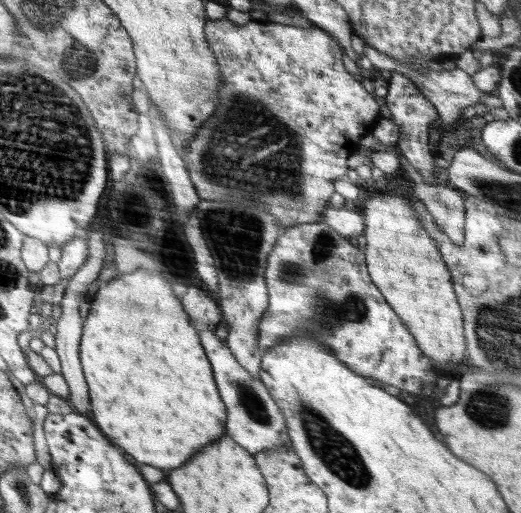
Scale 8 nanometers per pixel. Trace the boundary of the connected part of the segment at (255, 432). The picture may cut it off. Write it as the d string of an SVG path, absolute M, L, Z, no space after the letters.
M201 331L201 343L205 346L205 355L209 354L209 362L212 364L217 380L217 388L221 390L224 406L228 410L227 430L235 442L245 446L254 457L256 453L272 448L292 448L292 440L288 434L288 423L281 414L280 408L271 397L271 394L259 378L253 378L244 366L241 366L235 356L229 350L226 339L215 335L214 331Z

